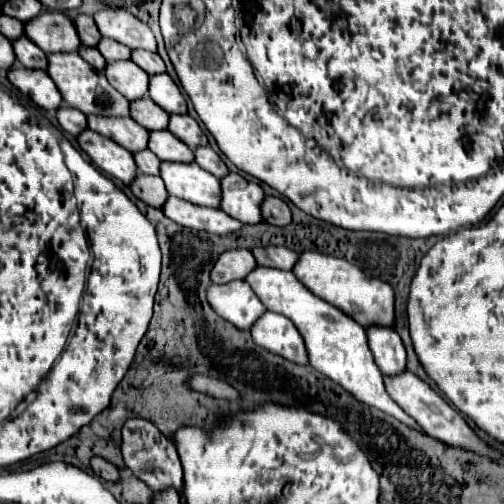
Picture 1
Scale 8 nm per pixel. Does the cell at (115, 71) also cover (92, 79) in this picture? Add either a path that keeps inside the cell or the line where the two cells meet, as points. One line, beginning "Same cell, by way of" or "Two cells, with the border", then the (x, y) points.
Two cells, with the border (103, 71), (109, 84), (130, 101)

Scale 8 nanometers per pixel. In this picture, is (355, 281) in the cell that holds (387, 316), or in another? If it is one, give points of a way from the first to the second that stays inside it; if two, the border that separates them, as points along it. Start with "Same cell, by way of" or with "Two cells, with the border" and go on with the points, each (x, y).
Same cell, by way of (371, 309)

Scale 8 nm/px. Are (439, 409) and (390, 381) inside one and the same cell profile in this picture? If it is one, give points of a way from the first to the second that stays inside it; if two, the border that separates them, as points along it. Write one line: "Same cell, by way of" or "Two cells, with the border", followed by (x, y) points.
Same cell, by way of (401, 380)

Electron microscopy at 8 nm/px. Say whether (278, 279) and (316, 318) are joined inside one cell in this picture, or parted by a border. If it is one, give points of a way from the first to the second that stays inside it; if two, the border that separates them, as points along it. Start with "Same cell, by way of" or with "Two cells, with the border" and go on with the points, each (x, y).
Same cell, by way of (300, 304)

